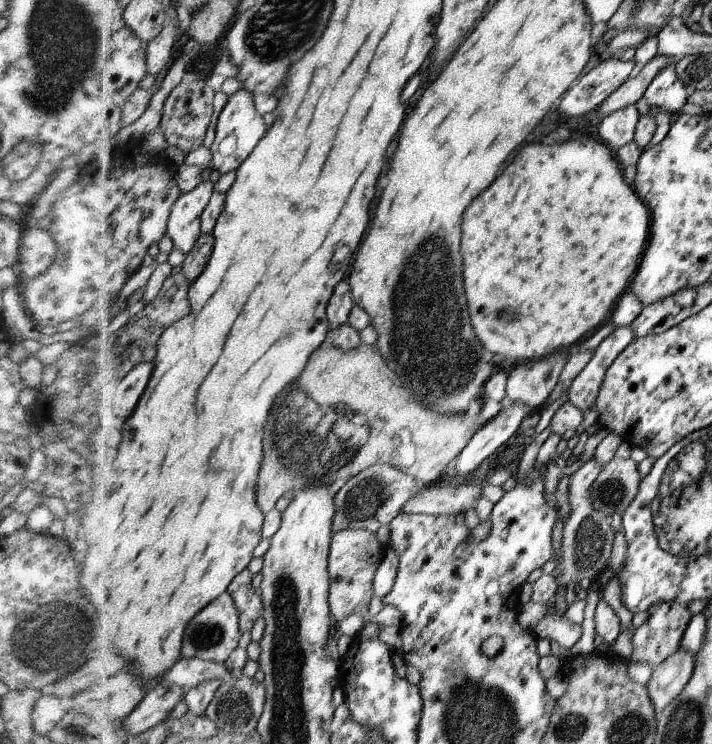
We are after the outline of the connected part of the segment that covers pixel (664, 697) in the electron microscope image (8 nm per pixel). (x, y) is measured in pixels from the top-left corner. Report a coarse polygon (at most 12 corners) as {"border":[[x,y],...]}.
{"border":[[681,649],[646,684],[657,716],[688,684],[694,657]]}

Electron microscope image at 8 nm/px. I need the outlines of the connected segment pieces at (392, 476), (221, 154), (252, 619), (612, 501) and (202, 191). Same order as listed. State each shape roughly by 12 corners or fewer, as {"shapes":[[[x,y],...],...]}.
{"shapes":[[[390,465],[336,494],[334,534],[376,532],[422,484]],[[255,94],[228,98],[212,146],[214,168],[237,171],[266,136]],[[246,569],[229,588],[241,612],[243,632],[265,614],[265,598]],[[632,458],[603,464],[590,489],[592,506],[624,516],[642,478]],[[210,178],[183,193],[167,234],[187,256],[204,234],[215,192]]]}

